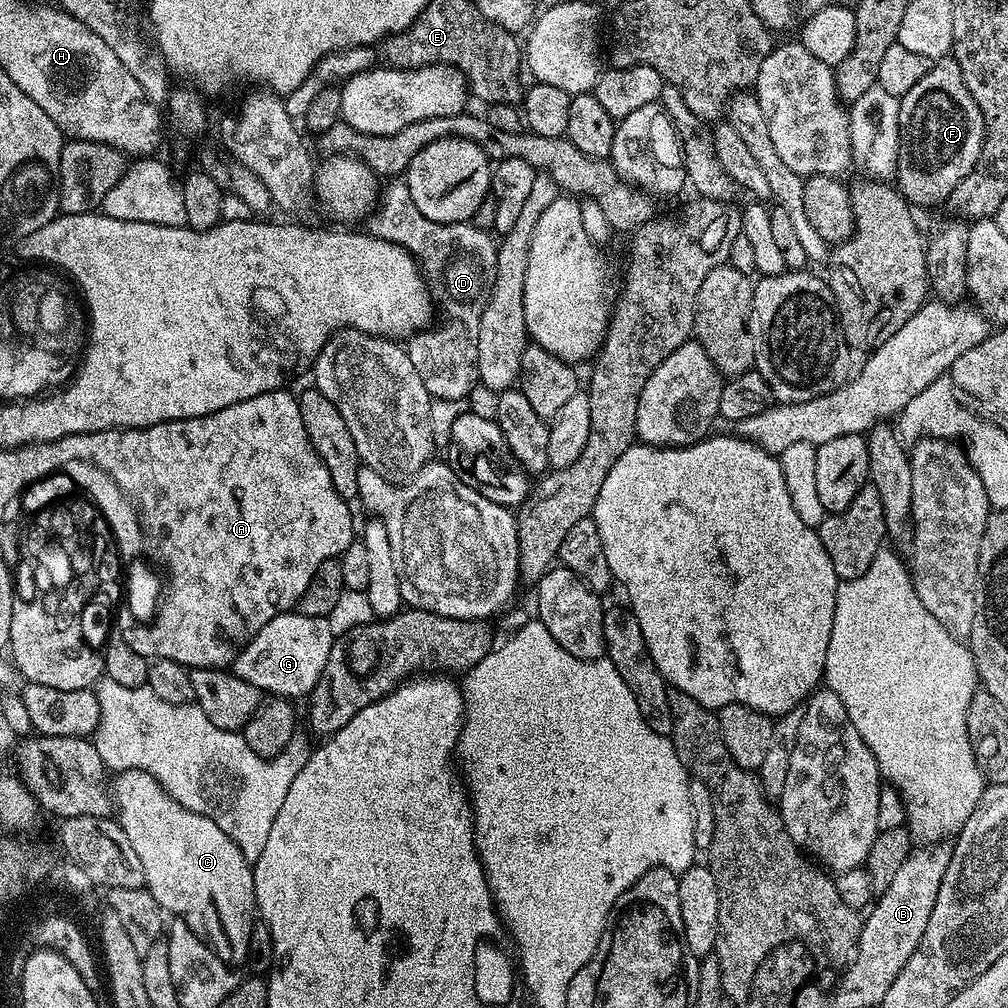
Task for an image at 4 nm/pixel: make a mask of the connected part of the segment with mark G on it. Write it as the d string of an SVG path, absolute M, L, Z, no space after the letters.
M289 610L275 616L243 650L238 653L234 661L234 671L250 686L260 689L261 693L271 694L276 698L301 698L307 697L313 686L322 674L322 666L326 666L326 658L330 658L330 646L334 639L331 619L323 616L304 616L299 610Z

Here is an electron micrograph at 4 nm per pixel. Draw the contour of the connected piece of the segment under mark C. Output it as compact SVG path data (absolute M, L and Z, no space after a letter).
M137 771L117 772L115 773L114 779L110 784L110 795L114 801L114 812L118 817L118 822L122 826L122 830L126 834L126 838L130 838L130 846L134 846L134 854L138 854L138 862L142 862L144 887L147 888L149 894L160 903L160 906L164 909L165 913L185 920L185 922L187 922L189 926L207 942L209 948L216 953L216 957L220 959L223 964L229 966L237 966L236 964L243 965L248 959L248 947L250 946L252 925L257 923L258 920L256 895L254 894L254 878L252 877L252 864L244 857L242 850L232 841L230 836L228 834L222 834L222 830L218 830L218 826L214 821L210 818L206 818L202 814L198 814L194 810L186 810L186 806L182 806L178 803L150 774Z

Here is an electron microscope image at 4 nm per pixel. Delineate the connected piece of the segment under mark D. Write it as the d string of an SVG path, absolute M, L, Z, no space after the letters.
M407 183L389 184L392 185L385 192L383 189L379 193L378 203L367 217L367 235L402 246L415 258L439 315L440 312L444 315L440 324L438 320L423 332L408 337L406 347L410 363L414 365L414 370L418 370L418 378L422 378L433 398L463 401L479 381L479 322L482 321L495 280L497 241L492 241L472 222L430 222L430 218L426 218L426 214L414 206Z

